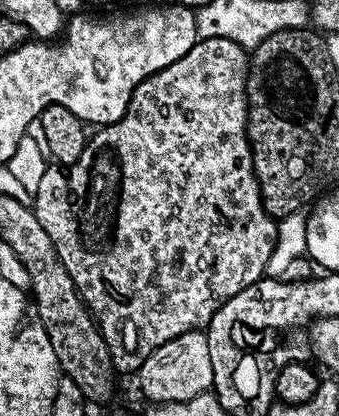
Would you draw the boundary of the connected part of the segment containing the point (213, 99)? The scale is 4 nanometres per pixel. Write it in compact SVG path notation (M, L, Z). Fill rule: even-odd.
M204 37L195 42L195 46L185 55L181 55L181 59L177 59L177 63L169 63L169 67L165 67L161 71L154 73L152 77L146 77L140 85L133 91L133 95L129 99L129 107L125 111L125 115L121 119L117 119L117 123L112 125L104 125L96 128L94 132L87 138L87 146L85 151L81 151L81 159L77 159L77 163L63 167L48 167L44 171L41 178L41 183L38 184L37 191L33 196L33 208L37 219L41 219L41 227L45 227L45 231L49 234L49 239L53 239L53 247L57 247L57 255L61 259L61 263L65 263L65 271L69 271L69 275L73 279L73 283L77 287L77 291L82 295L84 303L91 311L91 316L95 318L95 323L105 339L107 348L109 349L111 362L118 374L131 373L136 374L145 361L157 349L157 347L164 346L169 339L176 338L177 335L183 335L189 330L204 330L211 324L212 317L225 303L237 295L237 292L245 286L251 286L254 282L262 280L266 274L269 256L273 253L273 247L276 243L276 231L278 229L278 222L272 217L268 210L264 207L263 197L260 195L260 187L257 183L255 172L253 171L252 151L251 145L247 139L247 67L249 64L248 50L238 45L233 39L217 38L217 37ZM229 199L237 202L233 208L229 208L225 213L225 229L215 230L211 233L207 232L207 217L205 211L207 209L206 201L211 203L225 203Z

